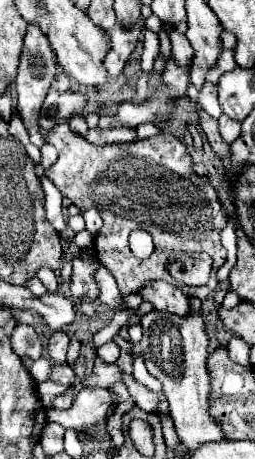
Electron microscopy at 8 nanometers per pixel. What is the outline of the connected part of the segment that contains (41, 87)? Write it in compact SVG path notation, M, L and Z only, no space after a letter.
M35 25L27 27L25 43L23 43L19 61L21 63L19 63L19 73L17 73L17 111L19 111L21 121L29 133L31 143L41 147L45 143L45 137L39 129L39 111L41 111L41 105L43 105L45 95L49 91L49 85L57 73L57 59L55 59L55 53L51 51L47 37L43 35L43 31L39 27L35 27Z

